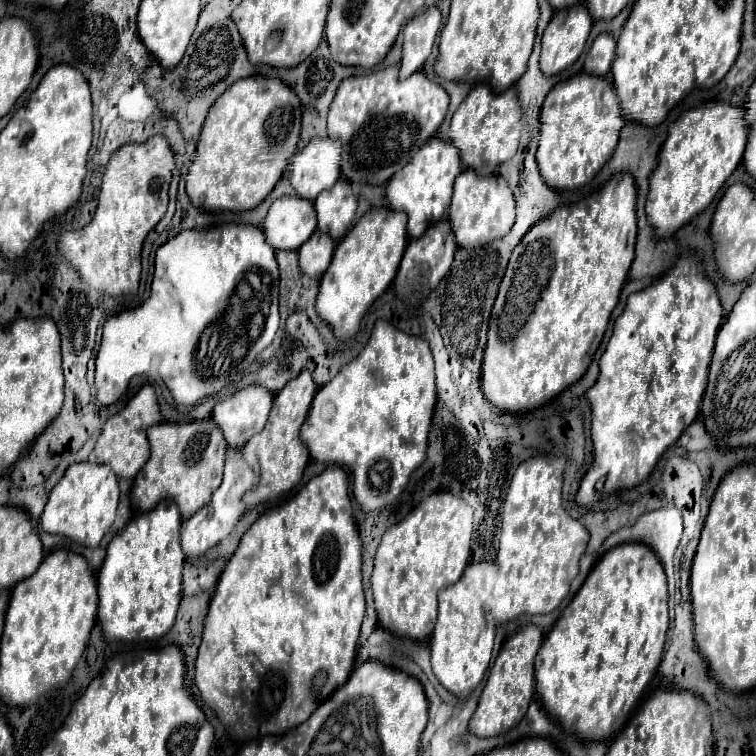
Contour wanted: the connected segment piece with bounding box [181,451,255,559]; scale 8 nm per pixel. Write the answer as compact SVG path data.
M239 451L229 453L227 461L225 461L223 483L213 493L211 503L205 505L205 507L201 507L191 519L183 521L183 525L181 525L181 547L183 547L183 551L185 551L187 557L193 557L193 559L201 557L205 551L209 551L213 545L217 545L219 541L223 541L233 531L233 527L237 525L237 521L245 513L241 497L253 485L255 485L255 473L253 473L253 469L243 461L243 457L241 457Z

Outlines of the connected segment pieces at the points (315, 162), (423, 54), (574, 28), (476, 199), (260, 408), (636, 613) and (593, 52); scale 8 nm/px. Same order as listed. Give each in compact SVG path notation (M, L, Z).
M311 139L303 151L295 153L289 161L291 185L297 195L315 201L321 191L333 187L333 183L341 177L339 159L341 143L337 143L337 139Z
M431 7L423 15L413 17L403 29L403 55L399 65L399 79L407 79L421 69L429 57L441 25L441 13Z
M585 3L557 11L543 33L543 47L541 47L541 59L539 59L541 73L543 75L557 75L563 69L567 69L569 65L573 65L579 59L579 55L583 53L591 25L593 25L593 19L589 19L589 11L587 11Z
M465 169L455 179L455 193L449 207L449 223L459 247L475 249L487 245L511 231L515 223L515 199L501 175L481 177L473 169Z
M249 385L213 409L213 421L223 431L229 447L243 447L259 433L269 417L273 393L261 385Z
M625 543L625 545L617 545L613 549L609 549L603 559L593 567L593 571L589 573L589 577L585 579L583 587L579 589L579 593L573 597L573 601L565 607L565 611L561 613L561 617L557 619L557 623L553 625L553 629L549 631L549 635L545 637L537 657L535 657L535 689L538 698L541 699L545 711L549 715L553 715L555 719L559 719L559 723L565 727L567 733L577 735L585 741L607 741L609 737L613 737L627 721L631 709L635 707L635 703L639 701L639 697L643 695L645 687L649 685L649 681L653 679L657 665L661 661L663 655L663 643L667 637L667 627L669 627L669 615L667 615L667 577L665 577L665 569L663 563L659 561L659 557L655 555L655 551L651 547L645 547L645 543Z
M601 33L593 41L585 57L585 71L597 77L605 77L611 69L613 59L615 59L615 39L609 33Z

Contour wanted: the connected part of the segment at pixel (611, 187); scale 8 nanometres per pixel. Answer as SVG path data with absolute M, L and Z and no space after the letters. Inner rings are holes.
M617 173L613 175L603 187L588 195L573 205L565 205L565 207L557 207L549 219L545 219L545 223L539 223L537 227L533 227L533 231L529 231L529 235L525 235L525 239L521 239L521 243L513 249L513 255L509 259L505 277L501 281L499 287L499 295L495 299L493 305L493 313L491 313L491 323L489 323L489 335L487 335L487 347L485 347L485 355L483 355L483 365L481 365L481 389L485 393L485 399L497 407L499 411L507 411L507 413L523 413L523 411L531 411L537 409L541 405L545 405L547 401L551 401L553 397L557 397L561 391L565 391L569 385L577 383L593 357L595 345L597 345L597 331L605 331L609 325L609 315L613 311L613 307L619 301L619 293L621 287L627 279L627 271L633 263L633 253L635 253L635 237L637 237L637 217L635 217L635 199L637 199L637 187L635 187L635 179L629 173Z

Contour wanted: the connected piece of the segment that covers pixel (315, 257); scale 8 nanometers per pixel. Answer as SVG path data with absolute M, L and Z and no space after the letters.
M315 231L299 249L299 269L309 277L321 277L331 263L333 249L333 239L321 231Z

